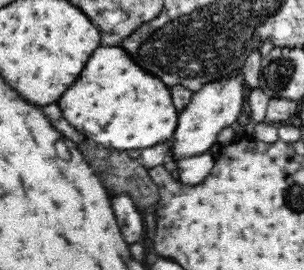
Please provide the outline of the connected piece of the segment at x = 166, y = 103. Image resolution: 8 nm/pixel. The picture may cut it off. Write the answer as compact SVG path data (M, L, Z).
M102 46L96 52L82 72L82 80L60 100L64 118L86 138L118 150L140 150L170 140L178 126L179 110L172 104L168 86L144 72L122 48Z

